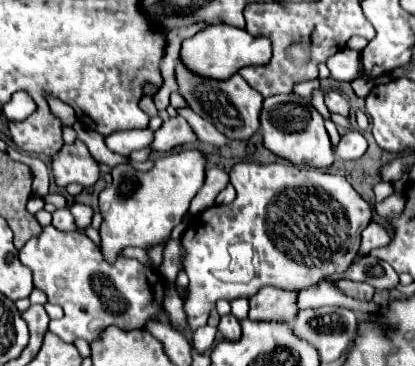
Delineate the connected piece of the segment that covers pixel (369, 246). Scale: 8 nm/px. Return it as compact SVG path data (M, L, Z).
M370 223L364 231L362 231L362 243L360 243L360 251L358 255L364 257L368 255L372 249L378 249L378 247L384 247L390 243L390 233L378 225L378 223Z

